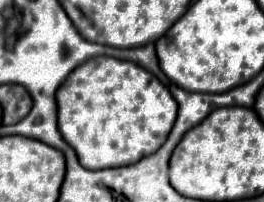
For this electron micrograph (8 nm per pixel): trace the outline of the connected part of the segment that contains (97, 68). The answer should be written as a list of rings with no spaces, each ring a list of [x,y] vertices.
[[[93,57],[73,69],[57,91],[57,107],[59,131],[87,169],[137,163],[165,143],[177,119],[177,101],[153,73],[113,57]]]

